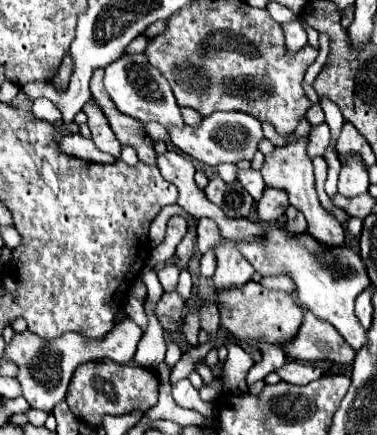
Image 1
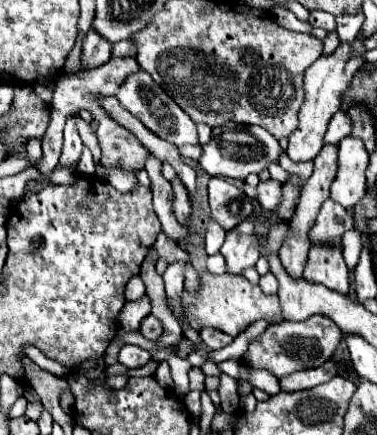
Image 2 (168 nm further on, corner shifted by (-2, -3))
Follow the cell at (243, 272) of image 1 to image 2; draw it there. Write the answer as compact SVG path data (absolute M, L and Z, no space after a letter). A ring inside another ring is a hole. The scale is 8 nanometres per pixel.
M243 221L239 223L239 227L233 227L225 235L221 253L227 261L229 273L241 275L247 267L253 267L255 261L261 257L259 249L255 247L255 239L251 239L251 231L255 231L255 225L251 221Z

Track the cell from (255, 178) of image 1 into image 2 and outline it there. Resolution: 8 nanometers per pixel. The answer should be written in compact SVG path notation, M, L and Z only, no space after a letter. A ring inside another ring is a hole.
M261 181L259 183L259 187L257 187L257 191L259 191L259 203L261 203L261 207L263 209L267 209L267 211L275 211L275 207L279 207L279 199L281 199L281 183L277 183L277 181Z

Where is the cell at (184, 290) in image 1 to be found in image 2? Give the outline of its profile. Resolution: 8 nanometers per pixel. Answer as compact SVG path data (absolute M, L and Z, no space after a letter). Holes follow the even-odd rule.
M325 363L319 369L305 369L305 371L295 371L291 375L287 375L285 379L281 379L281 391L303 391L303 389L311 389L315 385L327 383L329 379L333 379L337 375L337 369L333 363Z

